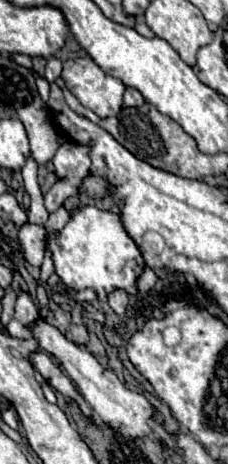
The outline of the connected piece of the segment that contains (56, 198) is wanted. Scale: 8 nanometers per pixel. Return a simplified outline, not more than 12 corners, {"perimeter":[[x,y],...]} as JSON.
{"perimeter":[[63,143],[53,157],[59,181],[45,193],[49,213],[77,195],[91,169],[89,147]]}

